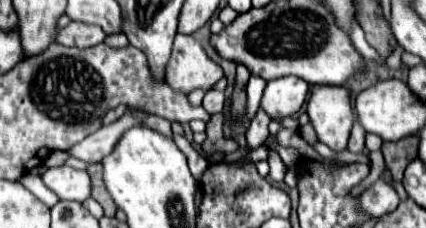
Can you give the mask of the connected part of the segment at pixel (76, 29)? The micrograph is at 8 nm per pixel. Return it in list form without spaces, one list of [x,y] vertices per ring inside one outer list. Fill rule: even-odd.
[[[71,21],[67,27],[57,31],[57,43],[75,45],[75,47],[93,47],[105,39],[105,31],[95,25]]]

